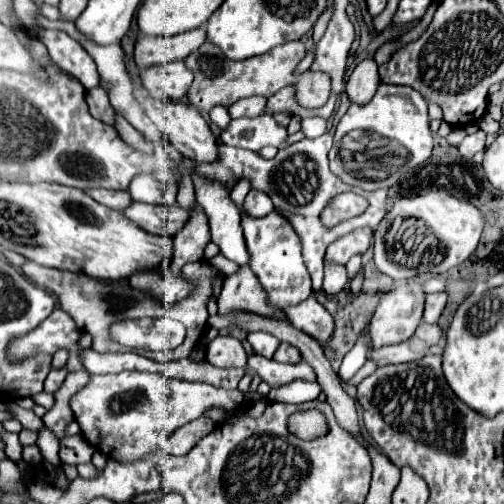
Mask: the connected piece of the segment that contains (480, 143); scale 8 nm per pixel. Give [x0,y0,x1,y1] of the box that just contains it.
[457,129,487,159]

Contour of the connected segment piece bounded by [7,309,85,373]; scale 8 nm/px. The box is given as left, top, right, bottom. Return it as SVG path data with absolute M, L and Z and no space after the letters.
M55 309L41 325L35 327L35 331L29 331L27 335L15 337L7 349L7 359L11 363L25 361L33 355L45 353L45 355L55 355L59 349L65 349L69 353L67 359L67 371L83 371L83 361L81 353L85 351L79 345L81 339L81 329L75 325L75 321L63 313L63 309Z

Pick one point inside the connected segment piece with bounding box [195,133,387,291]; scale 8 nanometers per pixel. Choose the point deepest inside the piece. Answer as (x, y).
(298, 179)

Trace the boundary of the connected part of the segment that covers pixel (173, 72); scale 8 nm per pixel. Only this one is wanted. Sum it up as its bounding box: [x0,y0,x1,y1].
[141,61,193,99]

